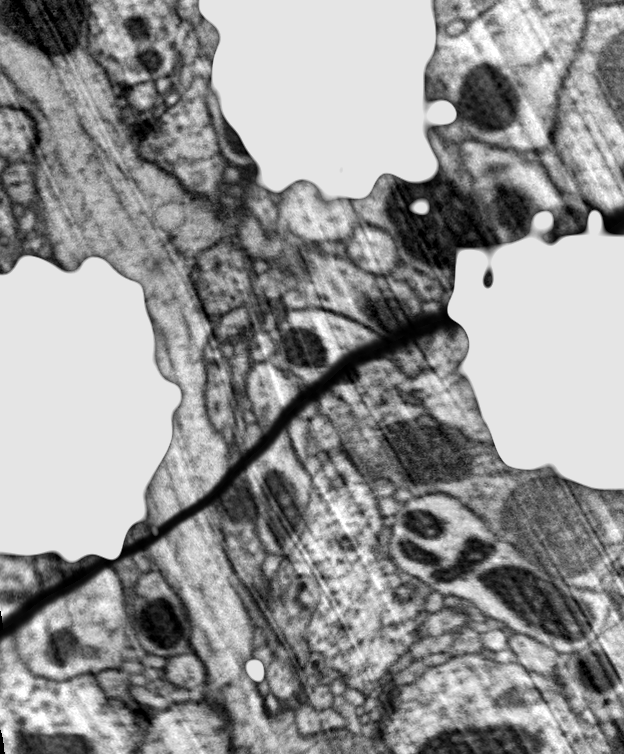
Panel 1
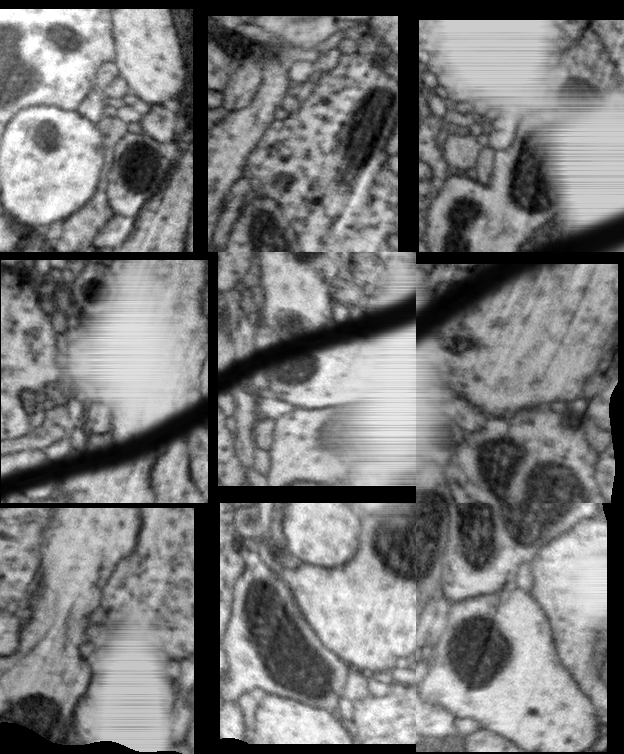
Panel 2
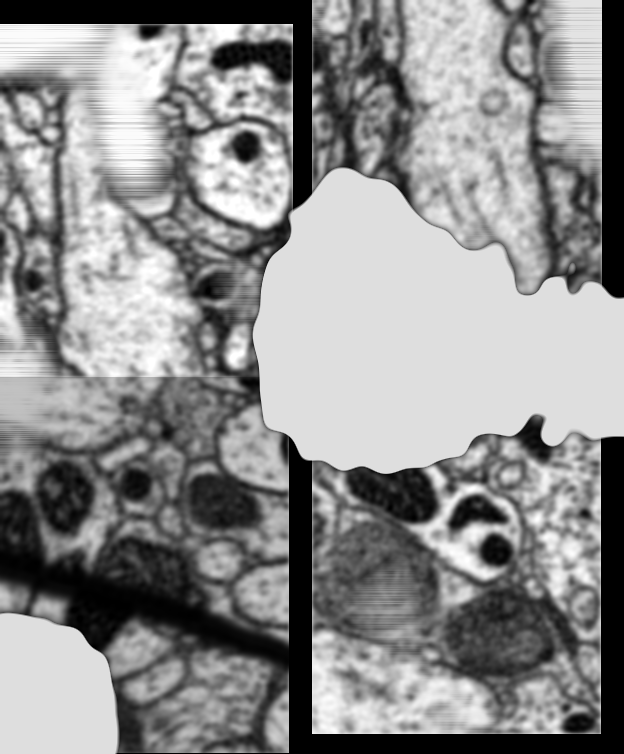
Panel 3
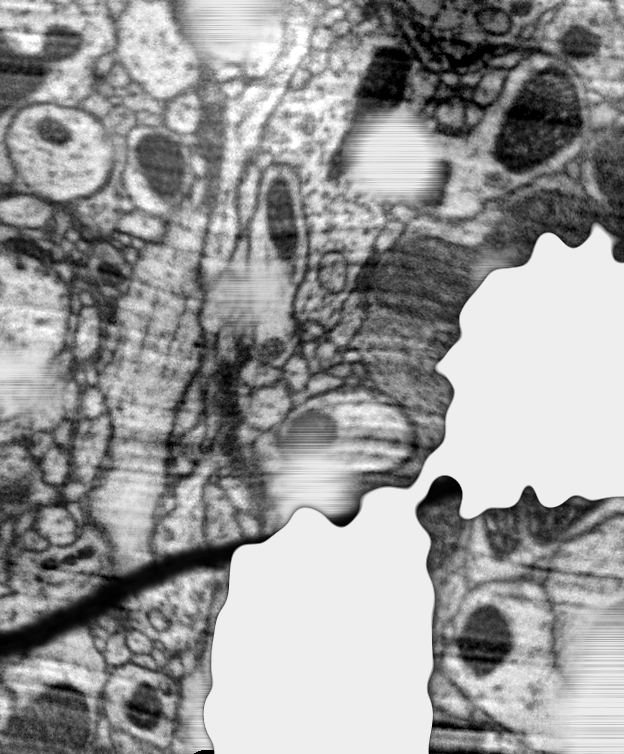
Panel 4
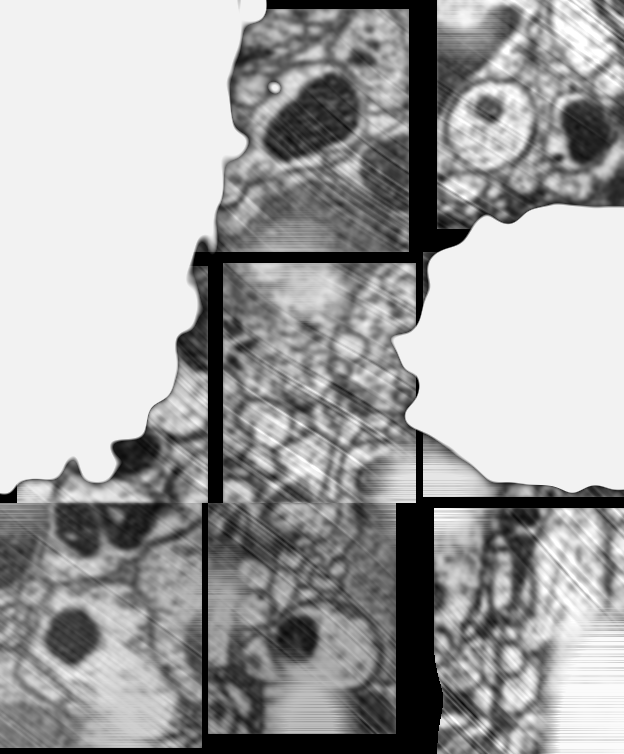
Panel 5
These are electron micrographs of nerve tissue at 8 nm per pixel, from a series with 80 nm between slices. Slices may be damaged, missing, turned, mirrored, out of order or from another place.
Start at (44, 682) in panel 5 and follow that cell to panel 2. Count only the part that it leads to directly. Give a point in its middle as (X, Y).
(427, 722)

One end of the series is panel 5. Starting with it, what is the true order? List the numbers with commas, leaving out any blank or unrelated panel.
5, 4, 2, 3, 1

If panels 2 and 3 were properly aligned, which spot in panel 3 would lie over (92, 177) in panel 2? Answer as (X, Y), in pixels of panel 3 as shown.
(200, 182)

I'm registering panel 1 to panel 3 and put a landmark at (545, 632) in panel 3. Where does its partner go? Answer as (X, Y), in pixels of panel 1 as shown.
(377, 456)

